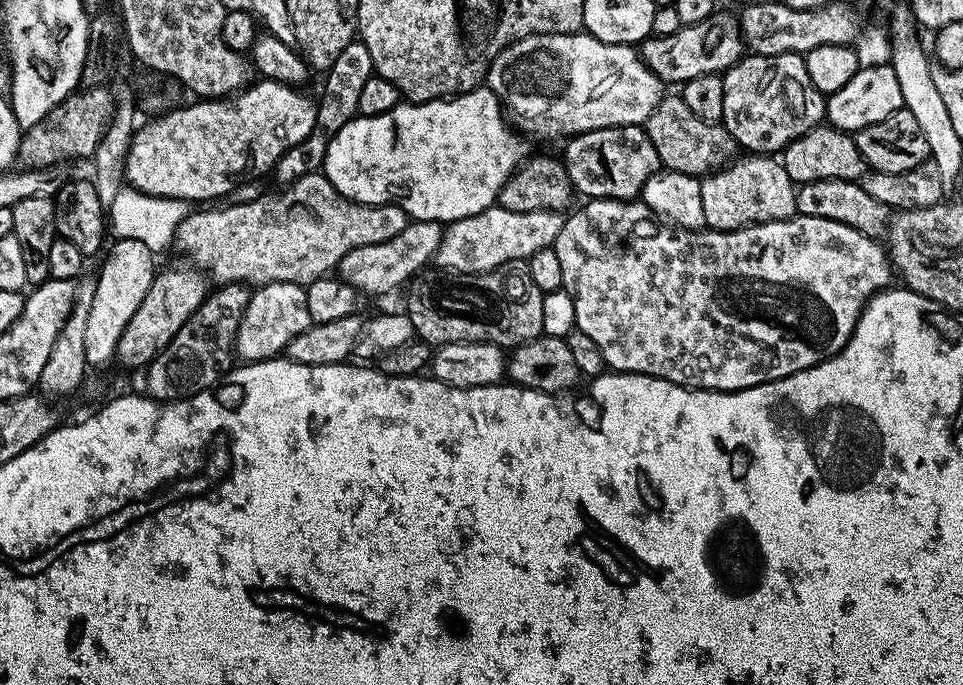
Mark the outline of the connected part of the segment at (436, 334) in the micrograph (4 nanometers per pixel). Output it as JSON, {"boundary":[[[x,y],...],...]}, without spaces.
{"boundary":[[[524,262],[504,264],[493,272],[476,272],[473,276],[465,272],[428,270],[408,281],[407,292],[406,311],[412,323],[413,333],[433,346],[454,342],[478,342],[498,344],[505,350],[511,350],[538,338],[544,330],[542,326],[544,293],[538,290],[538,286],[534,286],[534,278],[530,278],[528,265]]]}

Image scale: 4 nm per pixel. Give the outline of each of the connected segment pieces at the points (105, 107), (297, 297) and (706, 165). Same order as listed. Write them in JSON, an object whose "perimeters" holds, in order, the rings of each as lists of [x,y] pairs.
{"perimeters":[[[[107,87],[103,88],[85,88],[77,90],[72,95],[67,96],[58,106],[54,106],[54,110],[50,110],[50,114],[46,114],[46,118],[42,118],[42,122],[35,124],[33,128],[27,129],[23,133],[20,141],[19,159],[24,168],[51,168],[53,166],[63,165],[63,160],[84,160],[95,157],[96,147],[102,138],[104,129],[112,120],[114,111],[113,93],[108,93]]],[[[290,282],[261,284],[253,291],[246,306],[246,314],[242,314],[242,322],[236,328],[235,355],[240,355],[239,359],[244,362],[279,357],[296,335],[302,334],[312,325],[312,319],[306,310],[306,294],[301,285]]],[[[665,95],[646,122],[646,131],[654,150],[658,150],[661,165],[667,171],[681,172],[687,176],[703,178],[718,168],[723,168],[737,155],[736,139],[724,129],[723,123],[711,124],[698,118],[686,106],[683,95]]]]}

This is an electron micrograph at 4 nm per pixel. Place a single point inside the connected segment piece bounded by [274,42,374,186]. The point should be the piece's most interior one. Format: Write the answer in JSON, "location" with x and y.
{"location":[339,105]}

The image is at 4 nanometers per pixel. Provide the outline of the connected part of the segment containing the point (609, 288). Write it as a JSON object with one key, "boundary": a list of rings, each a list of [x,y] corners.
{"boundary":[[[589,199],[585,204],[588,204],[585,208],[578,209],[572,217],[569,215],[565,219],[554,245],[558,263],[562,266],[563,291],[568,292],[574,302],[578,331],[588,335],[597,344],[598,350],[602,350],[602,358],[609,369],[657,376],[680,384],[683,388],[737,392],[771,380],[781,380],[790,374],[798,374],[802,370],[821,364],[824,360],[829,360],[844,349],[869,300],[876,293],[883,292],[894,280],[894,269],[888,253],[881,245],[880,248],[876,245],[879,243],[873,237],[862,234],[842,222],[834,222],[830,218],[810,218],[797,214],[789,220],[746,224],[738,230],[714,232],[677,228],[667,222],[661,222],[640,202]]]}

